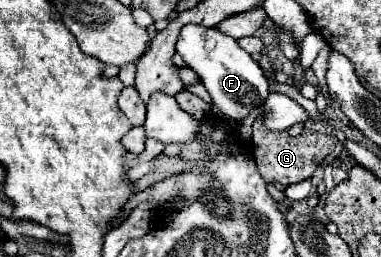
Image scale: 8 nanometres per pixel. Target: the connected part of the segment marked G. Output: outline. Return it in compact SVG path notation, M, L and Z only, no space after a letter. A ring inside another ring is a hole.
M257 118L253 123L251 140L251 152L260 165L260 175L266 177L266 181L276 181L282 185L300 183L316 171L316 167L324 161L326 155L334 151L334 139L324 133L314 133L304 129L298 137L288 135L288 131L270 131L270 129L258 129Z

